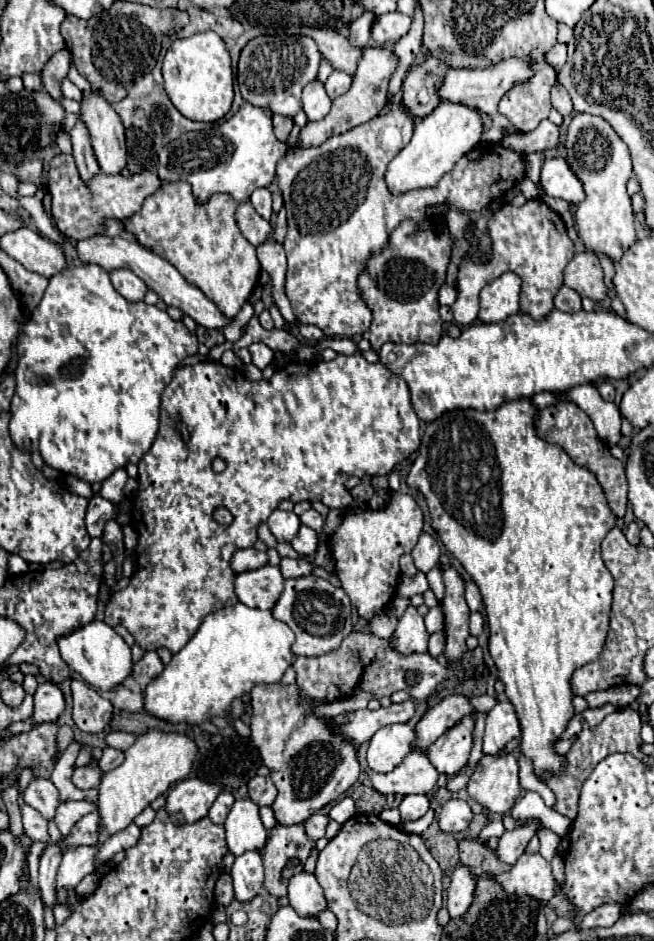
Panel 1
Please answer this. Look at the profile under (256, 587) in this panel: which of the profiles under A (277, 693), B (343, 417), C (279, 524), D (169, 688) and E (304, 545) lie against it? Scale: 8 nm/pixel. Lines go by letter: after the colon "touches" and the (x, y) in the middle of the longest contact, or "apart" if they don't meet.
A: apart
B: touches (233, 588)
C: apart
D: touches (253, 607)
E: apart

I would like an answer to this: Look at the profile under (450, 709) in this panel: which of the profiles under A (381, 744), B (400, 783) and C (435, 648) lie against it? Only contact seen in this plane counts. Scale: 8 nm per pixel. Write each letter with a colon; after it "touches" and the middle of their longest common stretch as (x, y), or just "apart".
A: touches (414, 737)
B: touches (419, 749)
C: apart

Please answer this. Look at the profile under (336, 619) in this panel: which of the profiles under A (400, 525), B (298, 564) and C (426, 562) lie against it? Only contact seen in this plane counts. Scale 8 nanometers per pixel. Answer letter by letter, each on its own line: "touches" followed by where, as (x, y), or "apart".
A: touches (346, 595)
B: touches (298, 577)
C: apart

